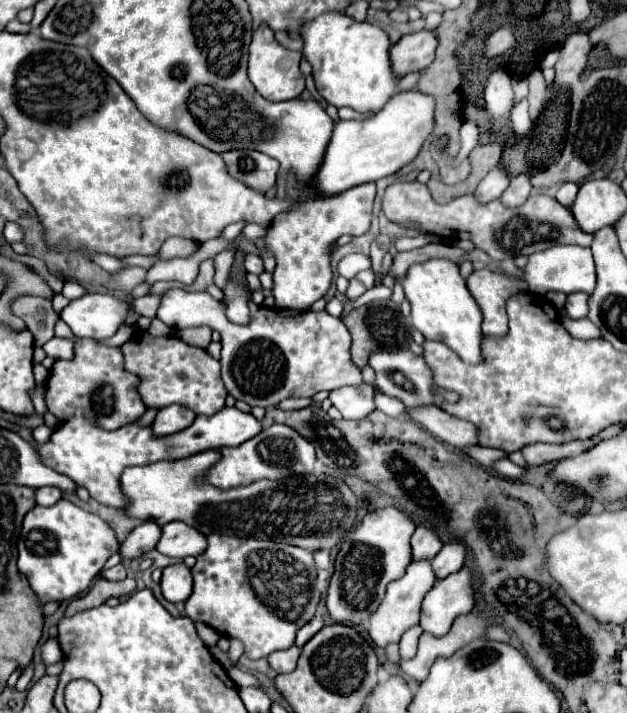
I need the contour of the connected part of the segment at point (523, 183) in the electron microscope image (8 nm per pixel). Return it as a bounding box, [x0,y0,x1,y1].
[500,173,532,209]

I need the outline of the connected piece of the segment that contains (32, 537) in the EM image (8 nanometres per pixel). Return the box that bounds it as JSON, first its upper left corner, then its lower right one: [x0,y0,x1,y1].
[18,499,118,603]

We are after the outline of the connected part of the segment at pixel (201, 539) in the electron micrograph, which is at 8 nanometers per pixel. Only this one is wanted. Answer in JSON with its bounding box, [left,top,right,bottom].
[156,521,206,557]

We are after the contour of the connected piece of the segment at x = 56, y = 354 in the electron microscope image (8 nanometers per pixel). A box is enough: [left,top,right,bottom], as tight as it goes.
[44,337,74,359]

